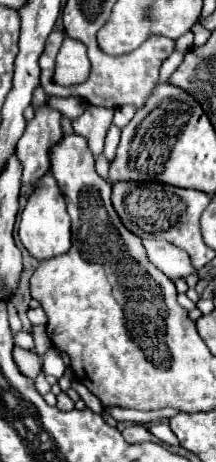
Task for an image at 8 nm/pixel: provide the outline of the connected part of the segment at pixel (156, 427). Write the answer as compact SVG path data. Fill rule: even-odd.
M152 424L152 426L150 426L150 432L152 432L160 442L164 442L164 444L168 444L168 446L178 446L178 438L174 436L174 432L170 430L168 424Z

